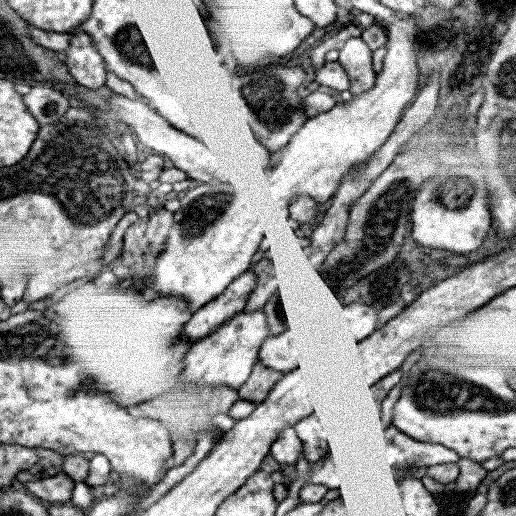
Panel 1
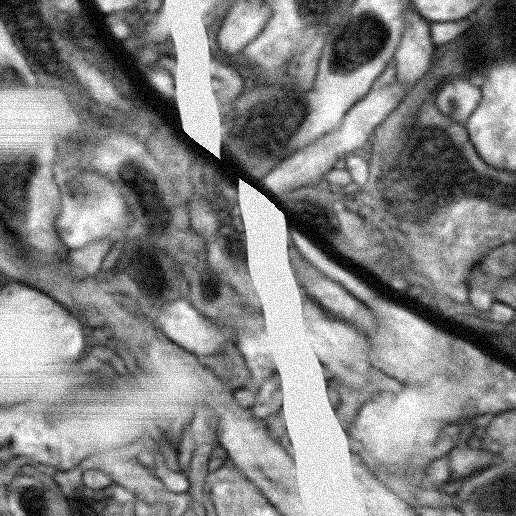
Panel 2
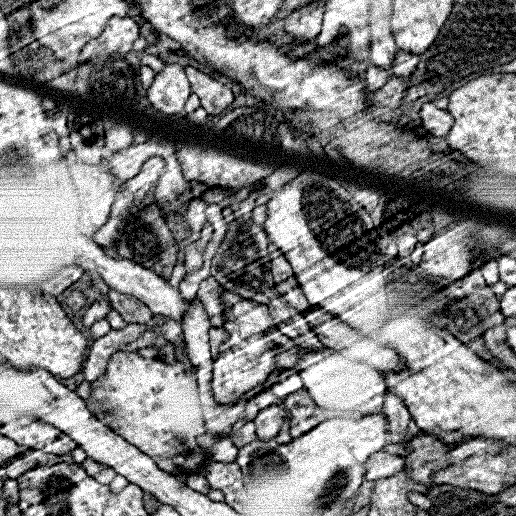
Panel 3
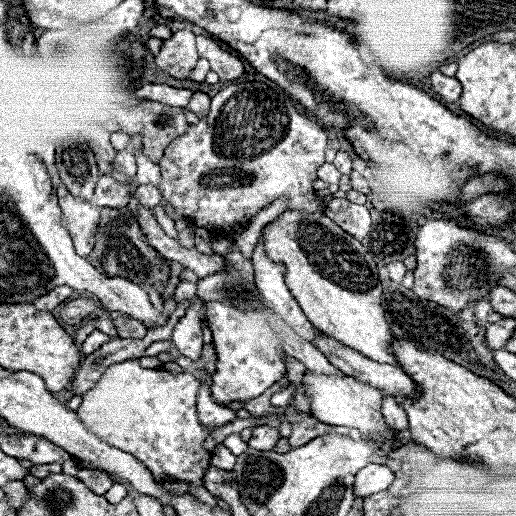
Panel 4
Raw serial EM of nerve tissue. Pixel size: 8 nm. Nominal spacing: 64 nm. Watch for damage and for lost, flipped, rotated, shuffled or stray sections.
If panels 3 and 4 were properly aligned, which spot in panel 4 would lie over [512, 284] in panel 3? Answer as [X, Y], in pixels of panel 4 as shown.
[502, 313]

